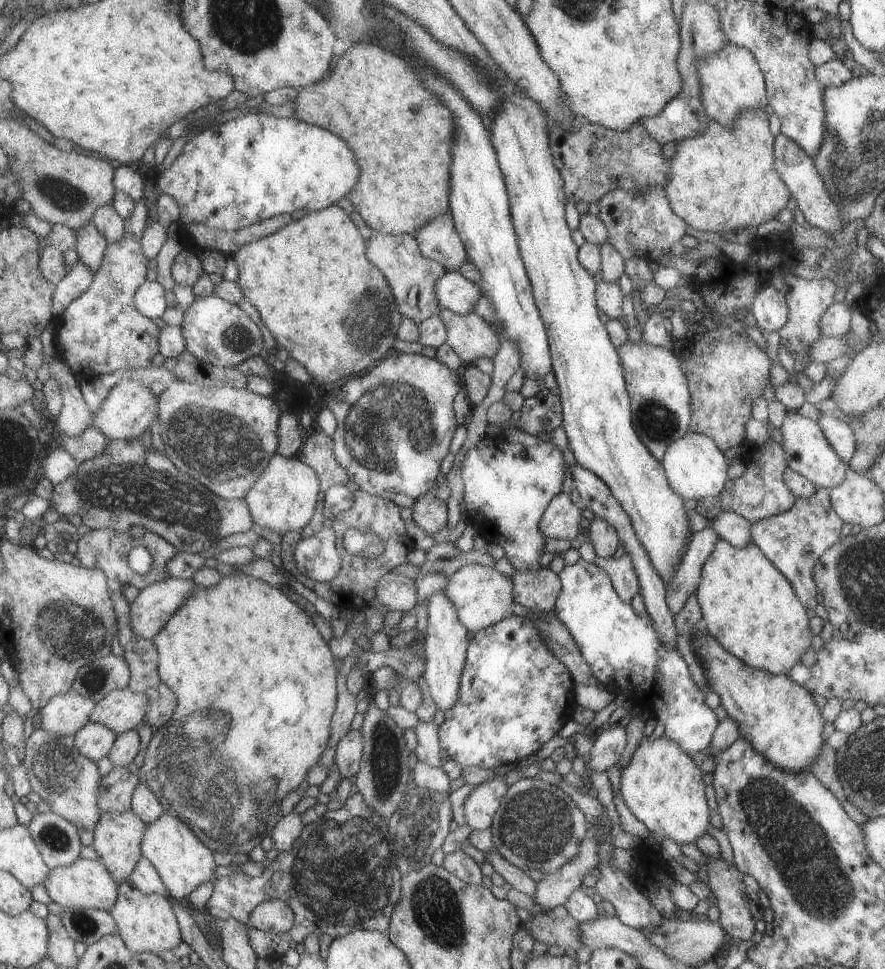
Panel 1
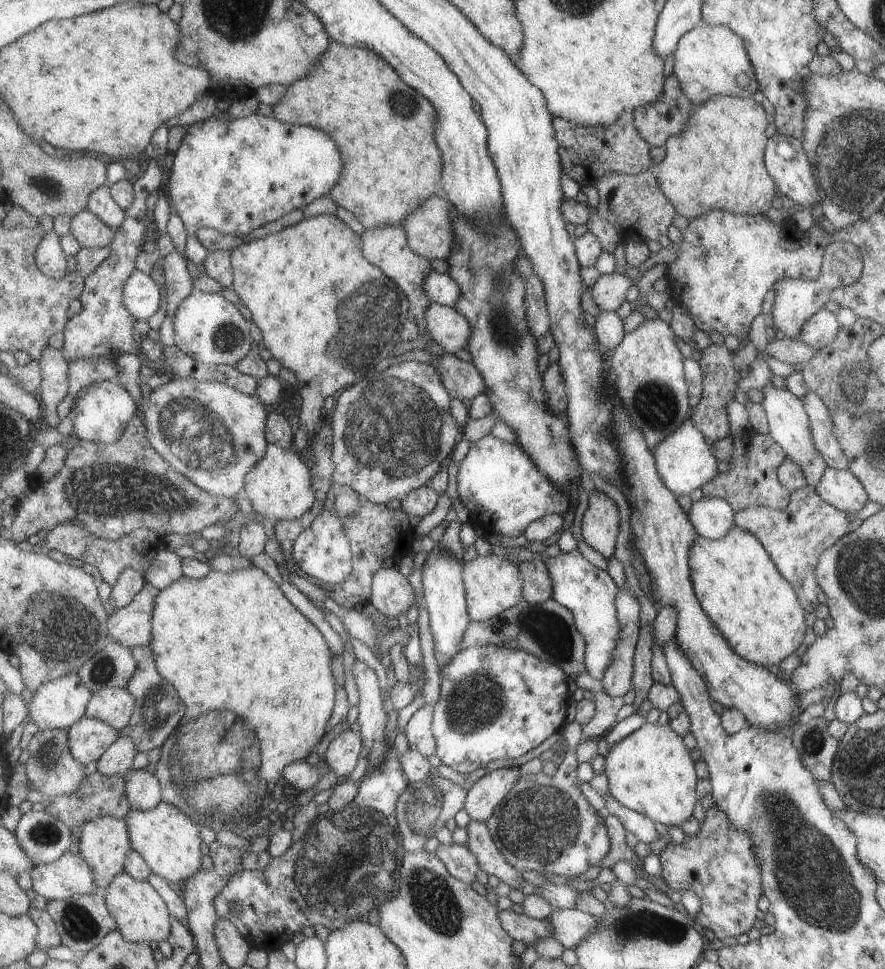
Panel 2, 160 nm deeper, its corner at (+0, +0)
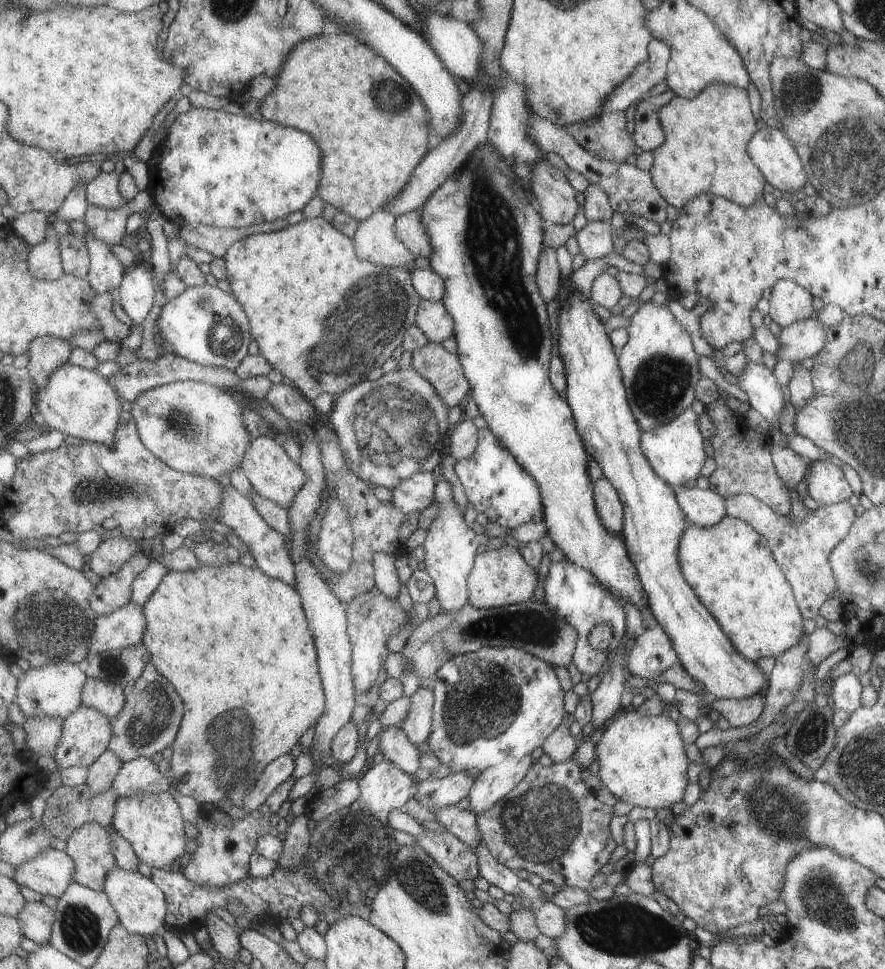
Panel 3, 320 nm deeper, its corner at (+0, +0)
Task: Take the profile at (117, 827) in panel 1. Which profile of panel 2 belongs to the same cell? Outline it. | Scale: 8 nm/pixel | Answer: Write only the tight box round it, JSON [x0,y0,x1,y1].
[79,815,133,892]

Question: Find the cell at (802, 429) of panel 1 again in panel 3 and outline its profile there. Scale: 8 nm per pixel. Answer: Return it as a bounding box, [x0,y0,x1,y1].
[735,361,783,423]

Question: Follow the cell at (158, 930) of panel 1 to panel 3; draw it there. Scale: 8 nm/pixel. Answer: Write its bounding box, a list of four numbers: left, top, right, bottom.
[104,866,167,937]

